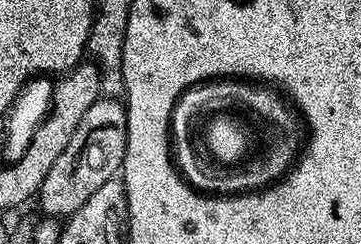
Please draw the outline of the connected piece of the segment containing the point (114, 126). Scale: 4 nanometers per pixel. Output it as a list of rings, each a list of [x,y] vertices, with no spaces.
[[[101,96],[82,116],[68,147],[57,156],[56,163],[42,181],[37,195],[41,212],[48,217],[70,217],[98,188],[122,171],[126,147],[127,107],[116,98]]]

